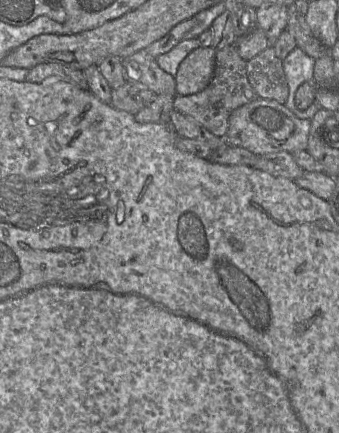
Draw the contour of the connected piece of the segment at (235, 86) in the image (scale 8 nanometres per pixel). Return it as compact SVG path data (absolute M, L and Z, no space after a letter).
M236 45L216 51L216 65L210 84L192 95L175 95L174 110L190 116L214 135L225 138L229 117L237 108L258 99L259 96L247 77L247 61L238 53Z

